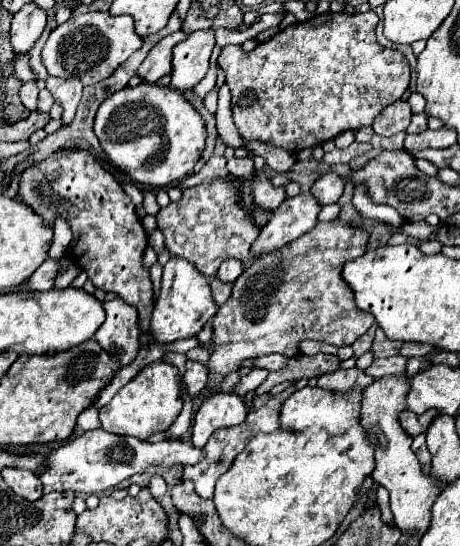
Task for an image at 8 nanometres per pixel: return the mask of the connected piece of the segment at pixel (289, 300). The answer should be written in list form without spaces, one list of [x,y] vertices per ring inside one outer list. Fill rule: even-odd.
[[[334,220],[334,222],[320,222],[314,230],[302,234],[300,238],[288,242],[286,246],[266,252],[256,258],[244,272],[238,276],[232,288],[232,296],[218,308],[214,316],[214,352],[210,356],[210,374],[208,374],[208,388],[214,390],[222,378],[230,372],[240,368],[242,360],[264,356],[264,354],[282,354],[294,356],[300,352],[300,342],[314,338],[324,340],[334,346],[350,346],[356,338],[360,338],[374,322],[374,316],[360,310],[354,302],[352,288],[342,278],[342,266],[348,260],[354,260],[366,252],[370,234],[362,228],[352,224]]]

